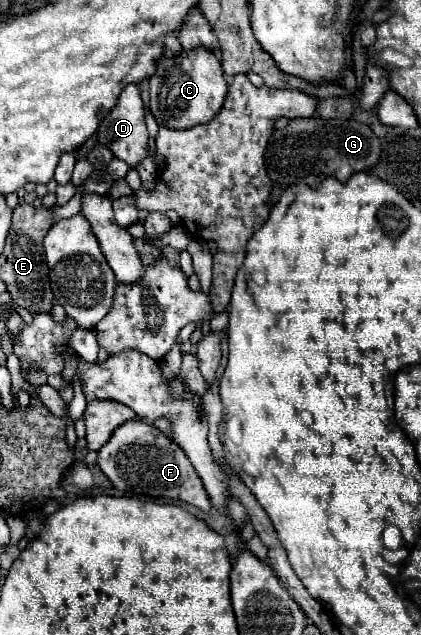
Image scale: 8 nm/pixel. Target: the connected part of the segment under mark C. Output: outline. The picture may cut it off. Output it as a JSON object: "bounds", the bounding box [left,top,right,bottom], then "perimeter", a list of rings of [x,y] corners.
{"bounds":[150,48,228,128],"perimeter":[[[196,48],[196,52],[182,50],[172,56],[164,54],[156,64],[156,72],[150,76],[150,112],[162,126],[190,128],[208,122],[220,110],[226,90],[228,84],[220,60],[208,48]]]}

